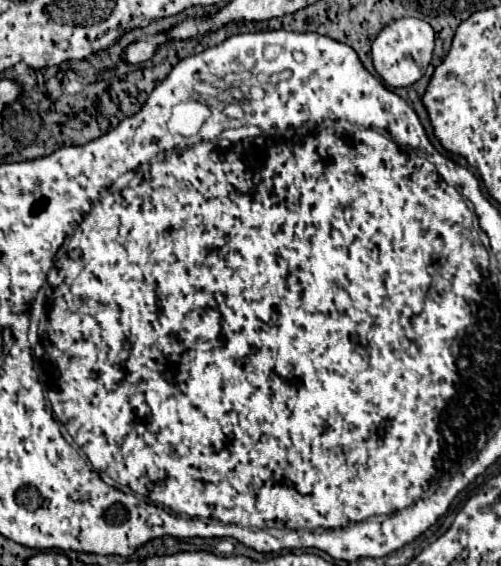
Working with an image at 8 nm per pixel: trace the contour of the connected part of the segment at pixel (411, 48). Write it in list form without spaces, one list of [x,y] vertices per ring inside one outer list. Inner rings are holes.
[[[399,19],[399,21],[387,23],[381,35],[373,41],[373,47],[371,47],[373,65],[381,75],[381,79],[391,87],[409,87],[415,81],[419,81],[421,75],[425,73],[431,61],[433,43],[435,43],[433,29],[429,27],[429,23],[421,19]]]

